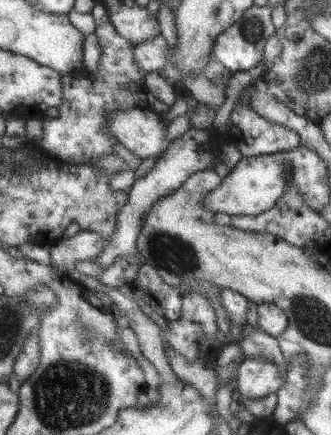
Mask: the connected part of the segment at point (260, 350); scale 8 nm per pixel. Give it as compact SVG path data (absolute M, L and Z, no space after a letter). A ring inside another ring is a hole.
M248 322L242 328L241 334L244 335L244 339L242 341L240 340L239 343L244 358L264 356L264 358L272 360L274 364L278 364L281 380L286 382L289 370L286 368L286 359L284 359L278 339L268 334L265 330L262 330L260 326L250 326Z

